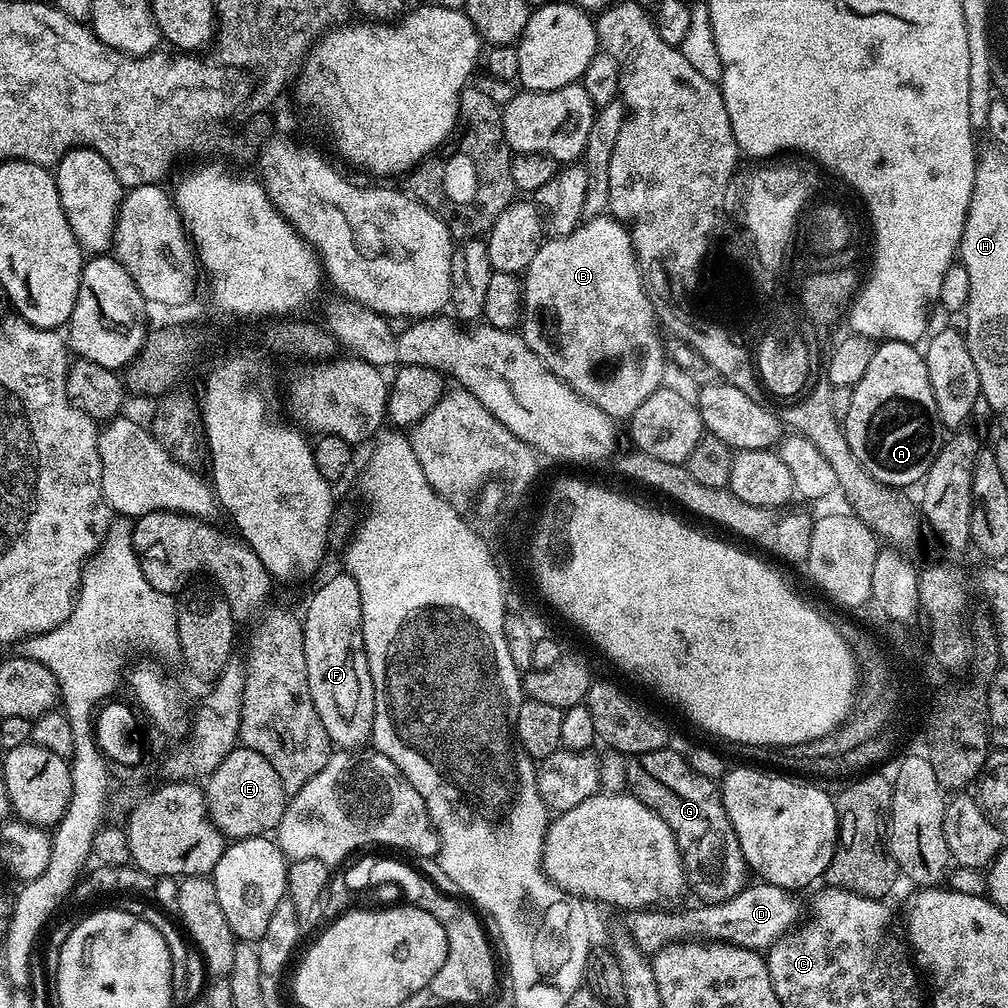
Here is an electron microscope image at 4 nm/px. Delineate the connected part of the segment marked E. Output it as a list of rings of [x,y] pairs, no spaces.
[[[243,746],[232,748],[230,754],[222,758],[222,762],[206,777],[203,790],[204,799],[208,801],[208,816],[218,831],[232,842],[275,833],[290,799],[274,766],[270,766],[258,750]]]

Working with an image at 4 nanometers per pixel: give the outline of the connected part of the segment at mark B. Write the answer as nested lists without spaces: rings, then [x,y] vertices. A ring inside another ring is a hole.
[[[611,215],[595,216],[593,220],[584,220],[580,227],[575,228],[570,234],[548,238],[543,241],[534,254],[534,262],[530,262],[528,269],[522,273],[522,287],[524,290],[524,307],[522,309],[522,335],[530,350],[544,360],[544,364],[560,380],[564,380],[582,398],[589,400],[598,410],[602,410],[606,415],[613,418],[631,418],[634,410],[650,398],[657,388],[661,387],[664,376],[664,360],[666,364],[666,348],[660,345],[661,329],[655,311],[652,309],[652,297],[646,291],[646,280],[637,264],[636,250],[632,247],[632,238],[628,234],[628,229],[619,220]]]

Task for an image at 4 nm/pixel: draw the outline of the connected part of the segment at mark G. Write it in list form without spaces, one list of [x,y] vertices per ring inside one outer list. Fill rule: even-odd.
[[[671,747],[659,748],[656,752],[647,752],[641,756],[633,756],[627,761],[628,779],[627,787],[631,795],[637,796],[650,810],[663,818],[666,826],[670,828],[676,846],[680,851],[680,861],[684,864],[684,878],[687,887],[697,896],[697,901],[706,904],[726,902],[737,896],[749,883],[750,869],[742,854],[742,846],[734,834],[734,826],[726,814],[724,797],[720,795],[717,781],[702,778],[688,765],[687,759],[676,752],[671,752]]]

